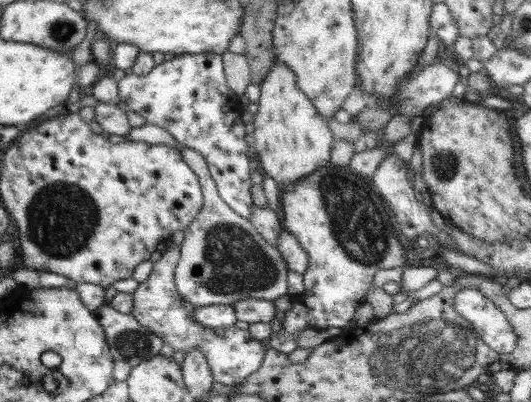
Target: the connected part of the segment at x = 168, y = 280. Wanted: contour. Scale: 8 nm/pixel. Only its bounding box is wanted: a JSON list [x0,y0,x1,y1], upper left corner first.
[131,244,267,386]

